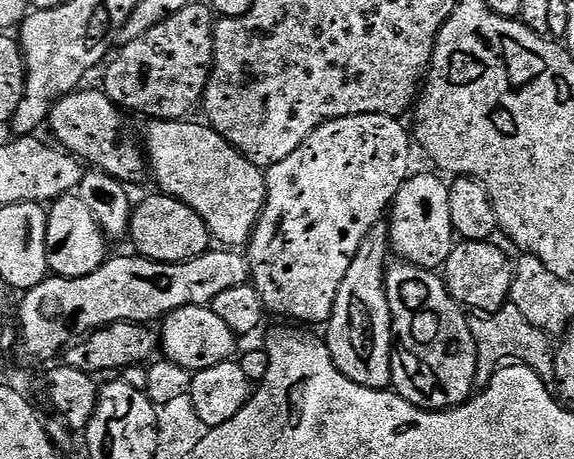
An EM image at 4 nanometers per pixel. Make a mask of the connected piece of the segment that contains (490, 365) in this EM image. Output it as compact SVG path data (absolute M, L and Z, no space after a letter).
M504 304L497 312L472 312L468 325L476 343L476 388L487 386L493 374L502 366L525 364L542 382L552 386L556 382L556 353L553 337L532 326L516 305Z

